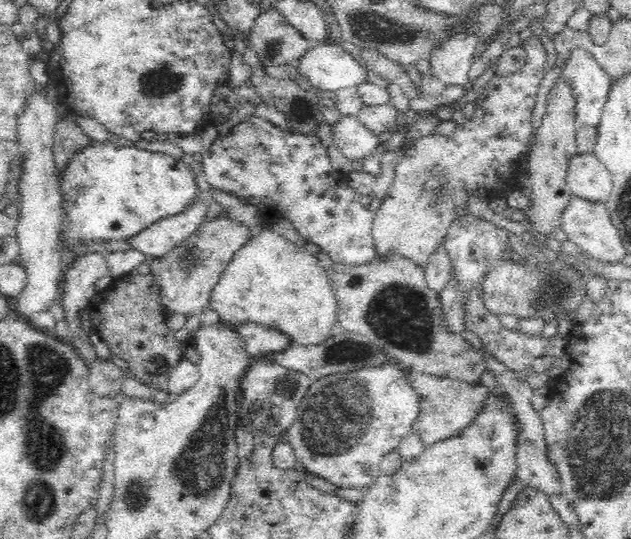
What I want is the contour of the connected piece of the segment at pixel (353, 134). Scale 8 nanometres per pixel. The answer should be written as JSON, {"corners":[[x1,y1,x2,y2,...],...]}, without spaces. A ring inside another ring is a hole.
{"corners":[[341,115,337,123,332,124,332,144,353,160,363,160,369,156,379,144,379,134,367,128,358,116]]}

